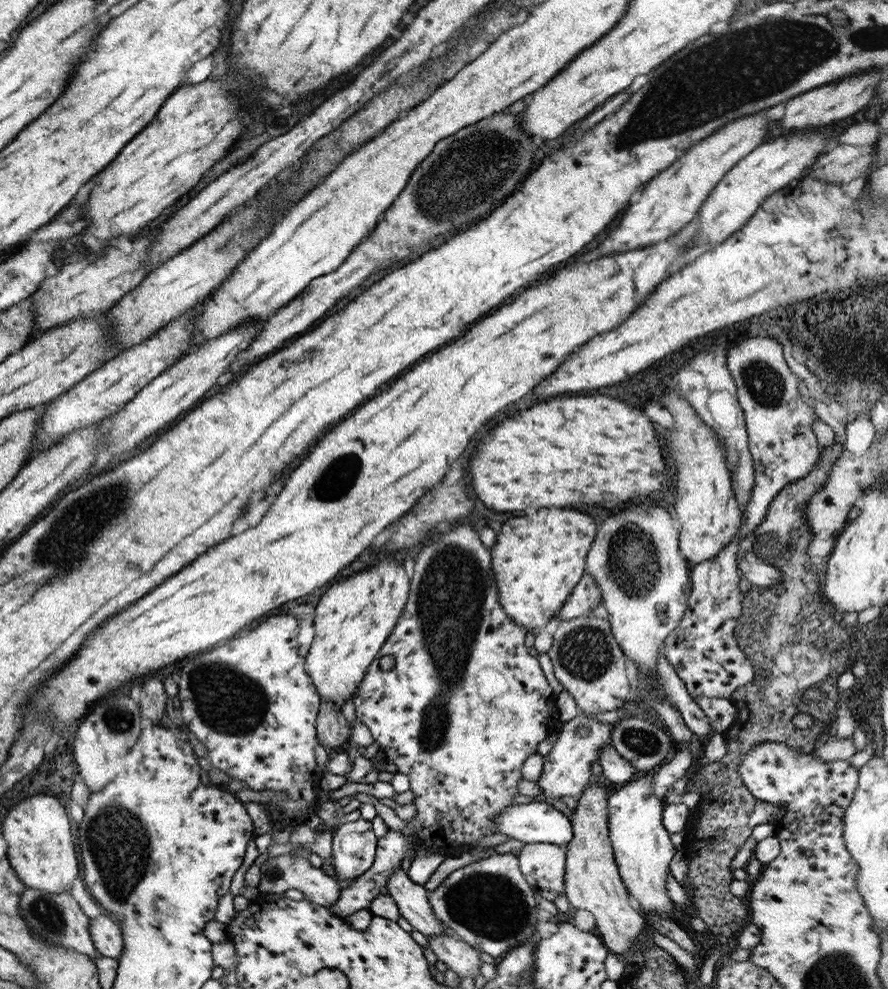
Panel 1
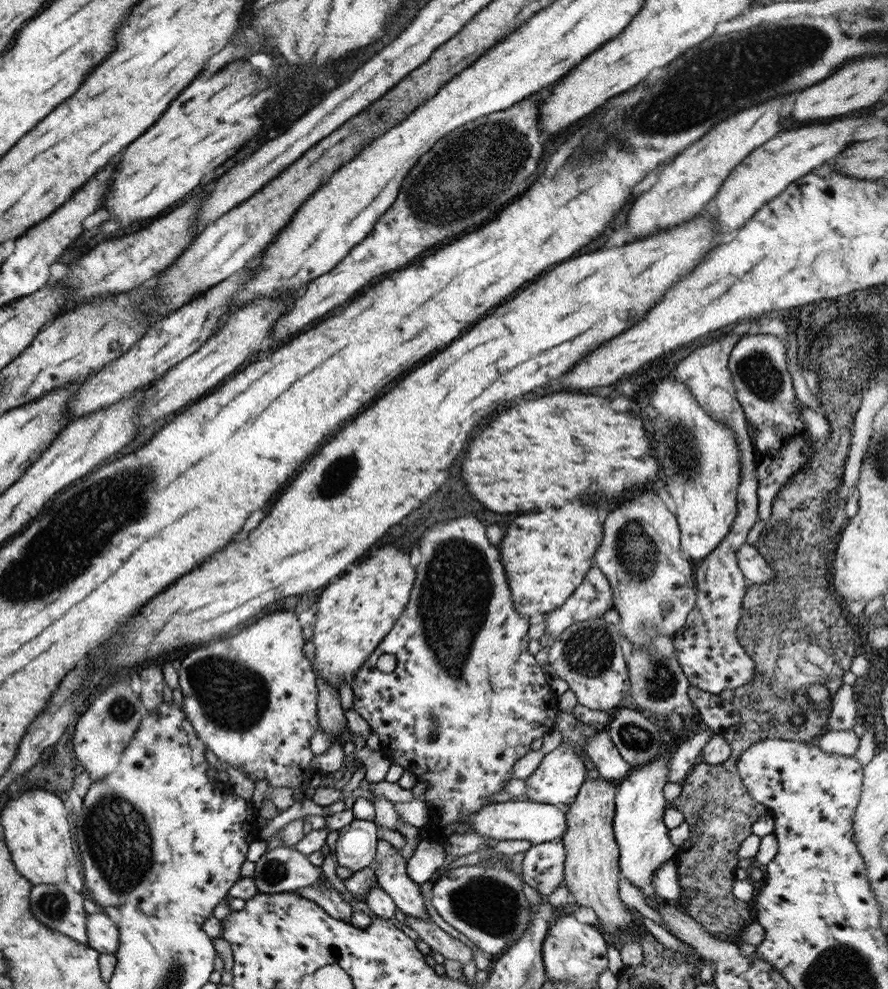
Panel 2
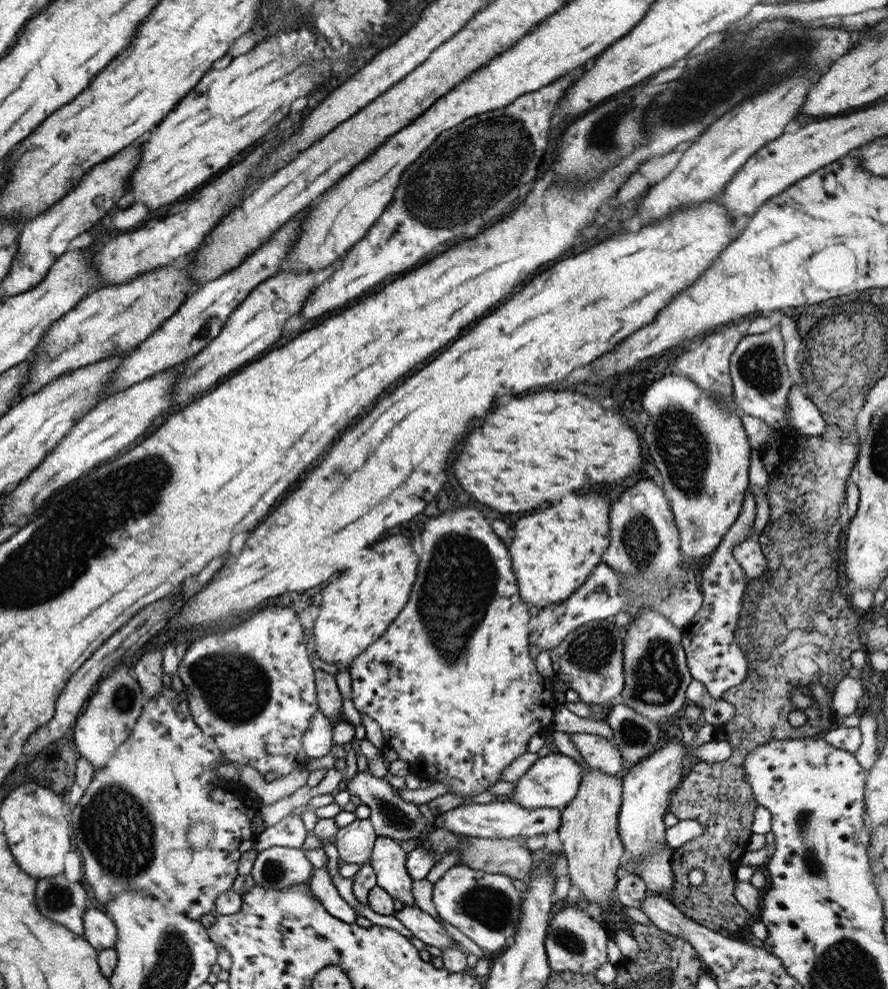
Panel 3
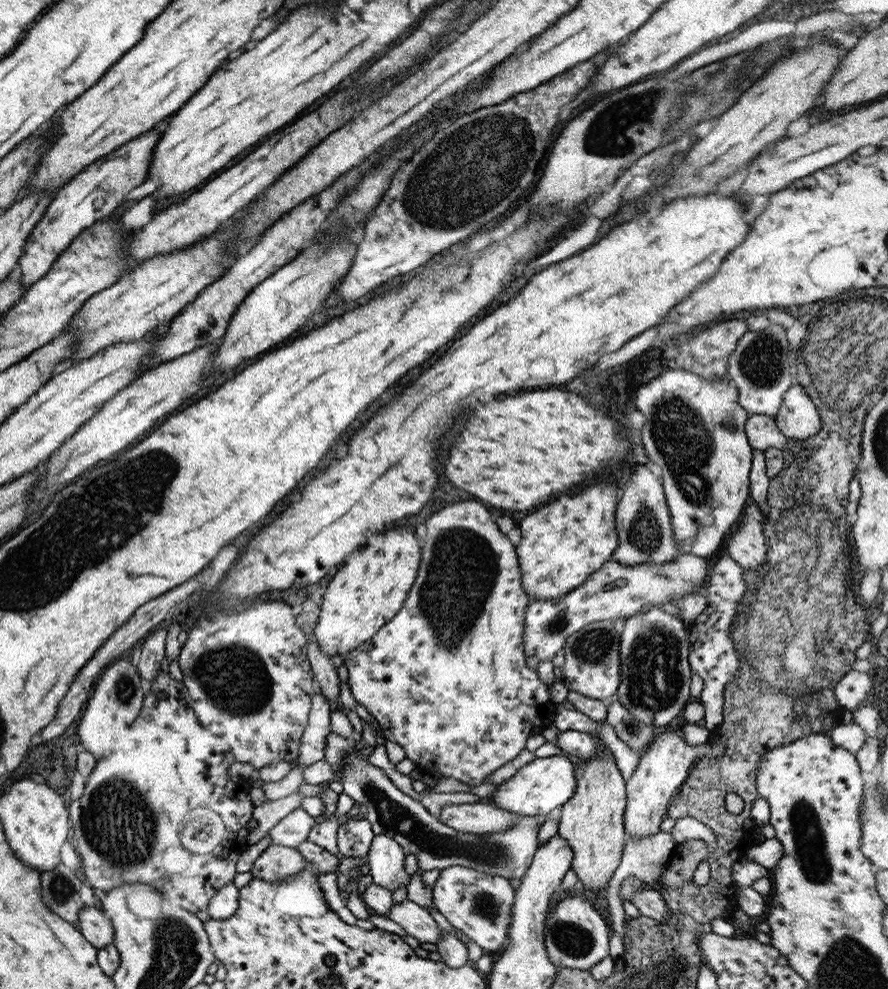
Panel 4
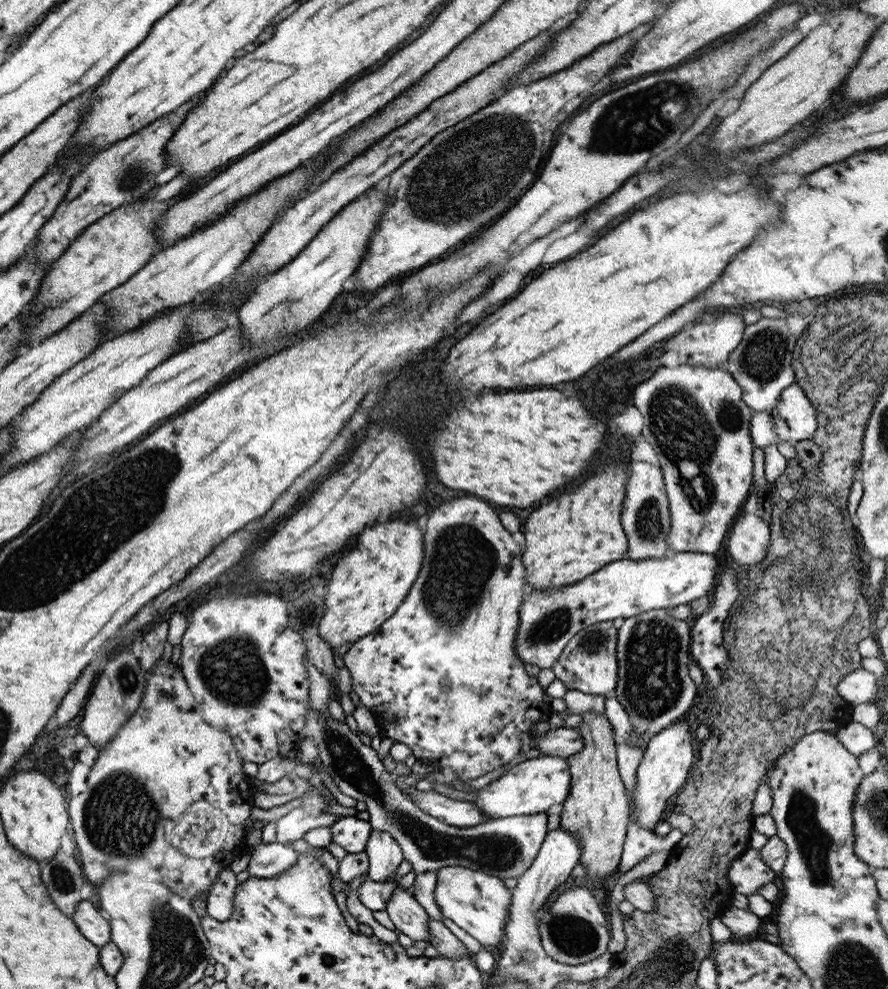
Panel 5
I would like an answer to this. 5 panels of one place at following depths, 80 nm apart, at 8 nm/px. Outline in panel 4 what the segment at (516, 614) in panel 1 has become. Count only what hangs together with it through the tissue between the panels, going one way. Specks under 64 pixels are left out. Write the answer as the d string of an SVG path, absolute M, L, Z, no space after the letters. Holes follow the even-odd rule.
M597 482L575 496L547 504L519 522L525 540L517 544L521 586L527 597L555 600L579 586L592 572L607 562L618 545L614 512L617 486L613 482Z

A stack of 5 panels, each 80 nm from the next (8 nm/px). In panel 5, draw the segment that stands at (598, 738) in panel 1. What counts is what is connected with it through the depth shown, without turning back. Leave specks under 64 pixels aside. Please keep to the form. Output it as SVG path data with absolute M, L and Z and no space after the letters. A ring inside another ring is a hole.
M538 756L525 759L477 790L474 804L486 818L504 821L510 816L546 812L549 806L561 804L569 792L571 777L566 759L557 756Z

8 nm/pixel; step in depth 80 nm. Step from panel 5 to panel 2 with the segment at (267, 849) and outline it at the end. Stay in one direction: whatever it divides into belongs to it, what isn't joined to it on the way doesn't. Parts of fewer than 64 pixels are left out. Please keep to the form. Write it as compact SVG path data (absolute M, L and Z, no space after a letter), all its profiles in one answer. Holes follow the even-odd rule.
M282 846L258 857L252 879L262 893L295 892L297 888L327 881L320 867L311 865L307 856Z

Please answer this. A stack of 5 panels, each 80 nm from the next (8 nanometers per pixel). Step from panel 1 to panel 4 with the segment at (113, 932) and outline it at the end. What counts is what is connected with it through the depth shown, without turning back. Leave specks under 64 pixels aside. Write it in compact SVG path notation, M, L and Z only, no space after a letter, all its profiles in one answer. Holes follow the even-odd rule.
M84 905L83 910L79 912L77 926L84 939L96 949L112 942L111 923L97 905L93 907Z

